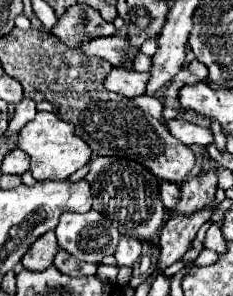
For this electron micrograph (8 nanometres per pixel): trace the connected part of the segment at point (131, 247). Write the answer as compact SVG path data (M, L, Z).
M121 236L115 252L115 260L121 266L133 268L141 258L141 240L131 238L131 236Z

